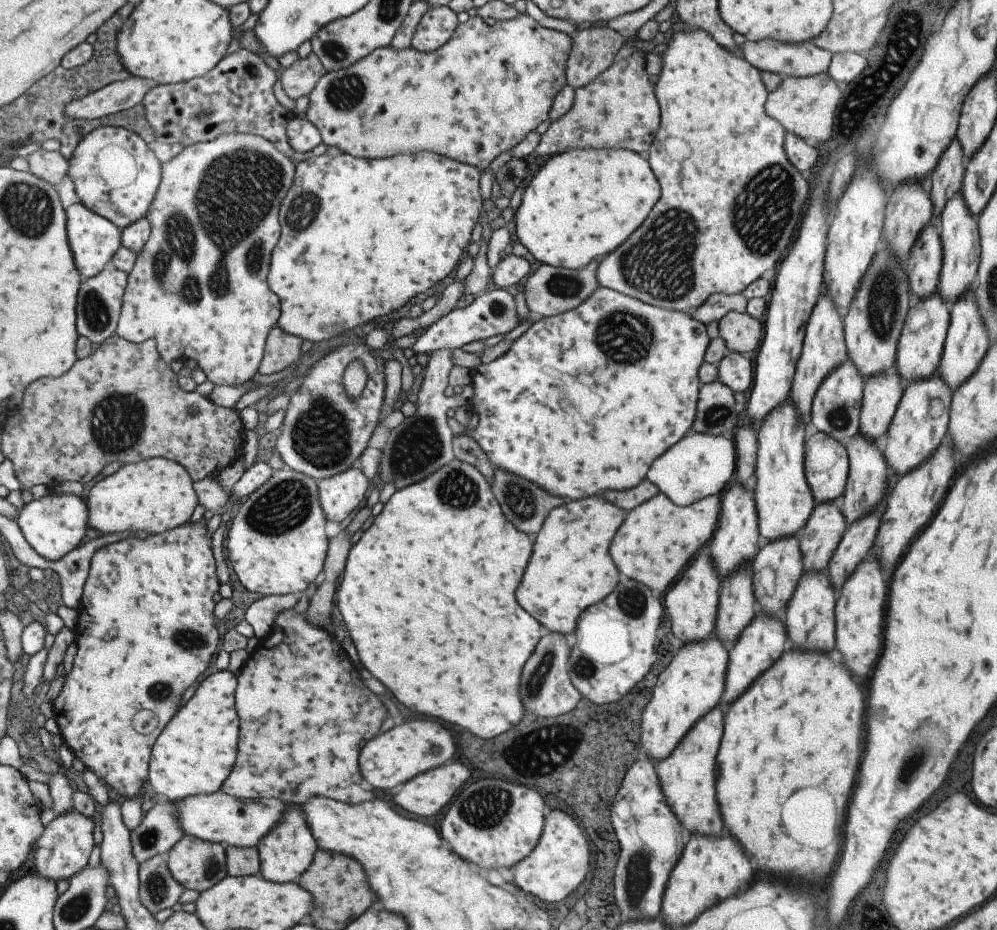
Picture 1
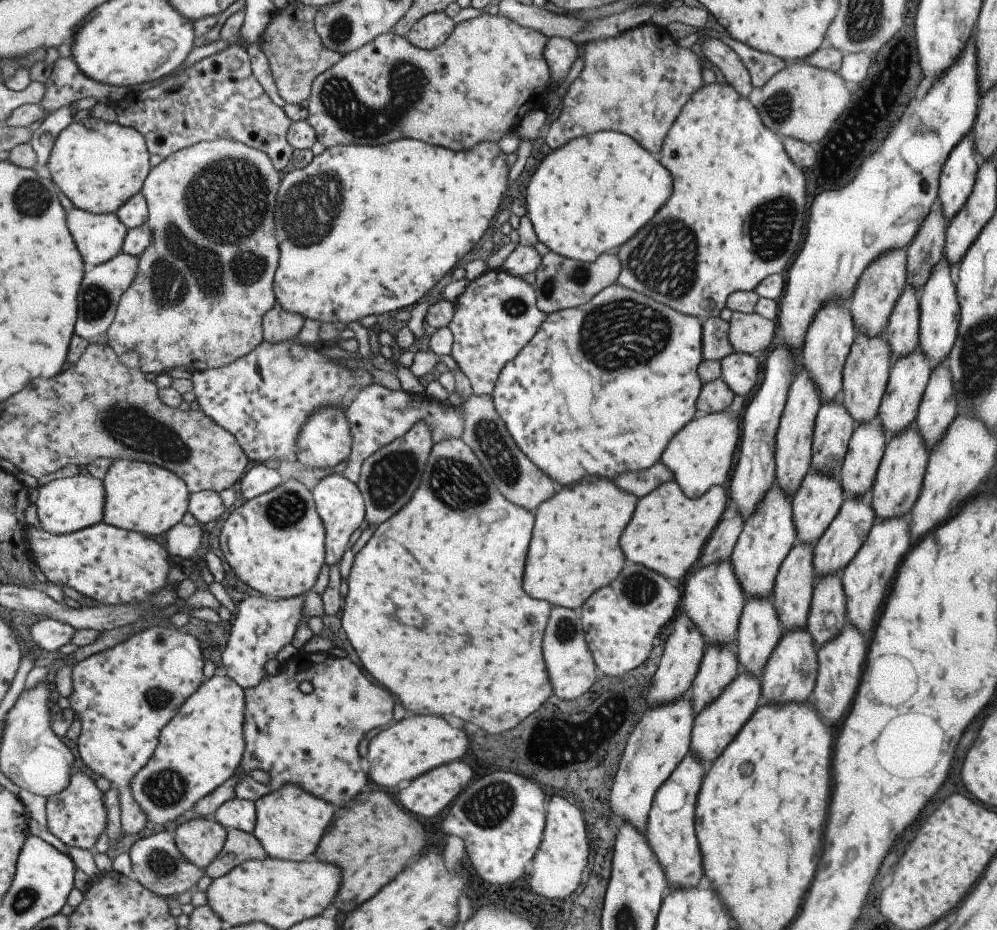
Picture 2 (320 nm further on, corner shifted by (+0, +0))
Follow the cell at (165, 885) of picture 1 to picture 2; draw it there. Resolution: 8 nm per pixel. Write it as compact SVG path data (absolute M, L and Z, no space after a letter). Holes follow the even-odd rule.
M159 832L159 834L139 838L129 848L128 853L133 880L159 897L178 896L182 892L191 891L197 880L203 877L201 868L191 866L191 862L187 862L179 854L171 835L171 833Z

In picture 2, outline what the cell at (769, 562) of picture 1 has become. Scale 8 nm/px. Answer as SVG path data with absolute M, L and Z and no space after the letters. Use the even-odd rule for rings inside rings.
M771 596L745 600L736 629L736 641L733 644L733 650L737 654L737 660L739 660L739 670L745 670L747 674L751 674L755 678L760 677L782 634L781 622L777 618Z

